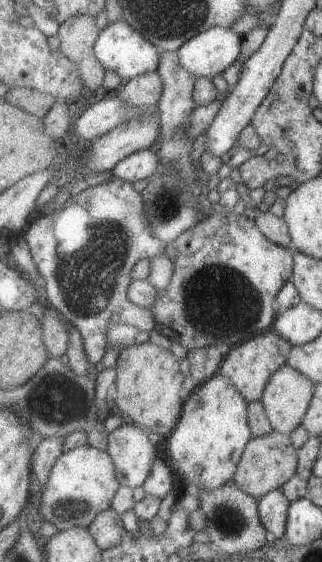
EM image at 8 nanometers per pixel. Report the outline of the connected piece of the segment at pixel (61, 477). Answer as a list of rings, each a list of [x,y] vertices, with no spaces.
[[[90,444],[84,445],[65,452],[58,460],[48,488],[43,492],[40,511],[46,520],[54,522],[62,531],[76,527],[90,529],[102,513],[113,507],[114,499],[122,487],[112,454]]]

